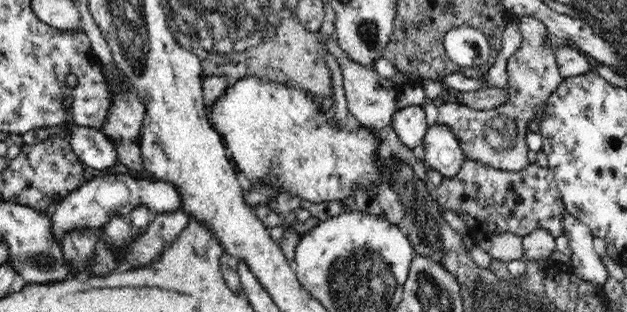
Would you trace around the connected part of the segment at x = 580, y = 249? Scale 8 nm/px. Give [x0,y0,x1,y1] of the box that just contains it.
[561,211,611,287]

